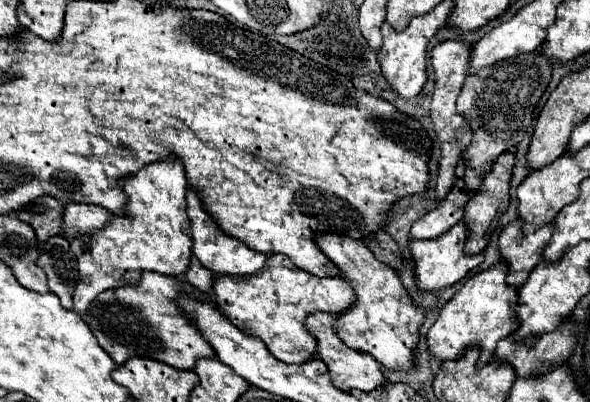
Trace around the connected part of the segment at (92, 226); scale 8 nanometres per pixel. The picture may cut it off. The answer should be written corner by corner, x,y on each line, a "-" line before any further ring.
67,204
63,212
63,234
71,240
77,234
93,234
109,222
109,210
97,204

